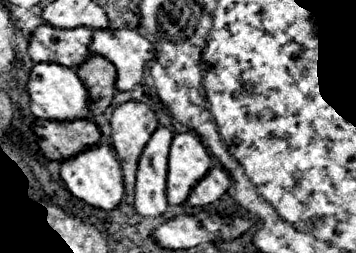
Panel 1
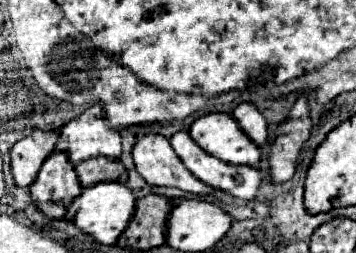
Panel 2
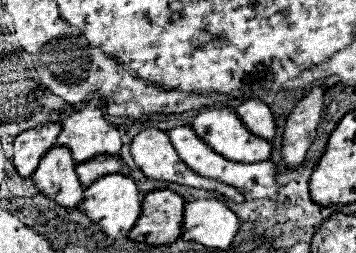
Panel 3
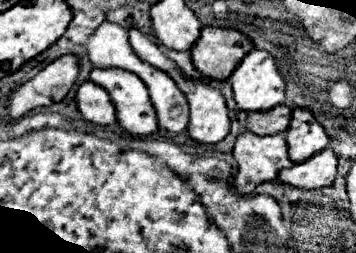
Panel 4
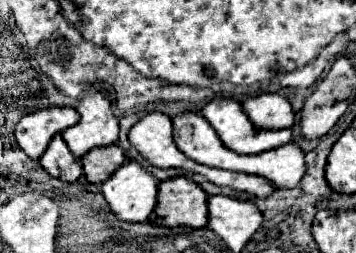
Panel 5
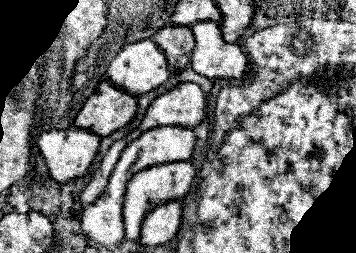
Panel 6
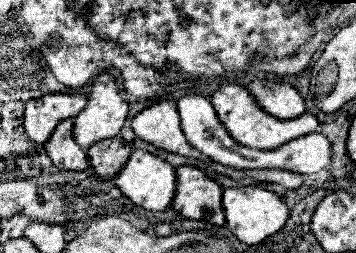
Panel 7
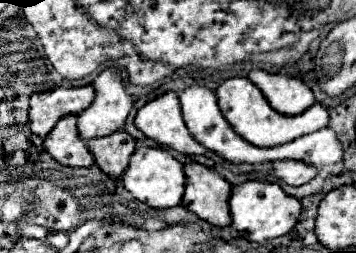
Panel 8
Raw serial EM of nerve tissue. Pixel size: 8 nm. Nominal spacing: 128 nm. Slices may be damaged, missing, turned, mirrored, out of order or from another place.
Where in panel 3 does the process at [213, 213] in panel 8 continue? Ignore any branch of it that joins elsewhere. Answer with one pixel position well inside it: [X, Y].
[162, 219]

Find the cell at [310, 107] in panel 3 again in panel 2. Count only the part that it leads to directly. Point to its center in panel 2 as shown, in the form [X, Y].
[293, 135]

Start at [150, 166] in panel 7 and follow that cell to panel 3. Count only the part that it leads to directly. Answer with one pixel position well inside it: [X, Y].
[114, 202]

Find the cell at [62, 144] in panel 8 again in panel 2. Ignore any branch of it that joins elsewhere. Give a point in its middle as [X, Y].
[58, 186]

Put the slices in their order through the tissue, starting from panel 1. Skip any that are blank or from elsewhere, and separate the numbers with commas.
1, 2, 3, 4, 5, 6, 7, 8

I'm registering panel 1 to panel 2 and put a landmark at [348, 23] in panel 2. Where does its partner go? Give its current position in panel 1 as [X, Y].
[349, 228]

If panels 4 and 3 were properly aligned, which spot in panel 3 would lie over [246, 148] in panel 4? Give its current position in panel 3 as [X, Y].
[107, 133]

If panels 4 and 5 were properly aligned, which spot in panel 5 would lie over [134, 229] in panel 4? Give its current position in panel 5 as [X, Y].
[179, 15]

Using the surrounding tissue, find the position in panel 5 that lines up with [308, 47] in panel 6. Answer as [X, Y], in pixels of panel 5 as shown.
[55, 36]

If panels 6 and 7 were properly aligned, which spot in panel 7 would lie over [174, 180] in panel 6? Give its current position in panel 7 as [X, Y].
[229, 110]

